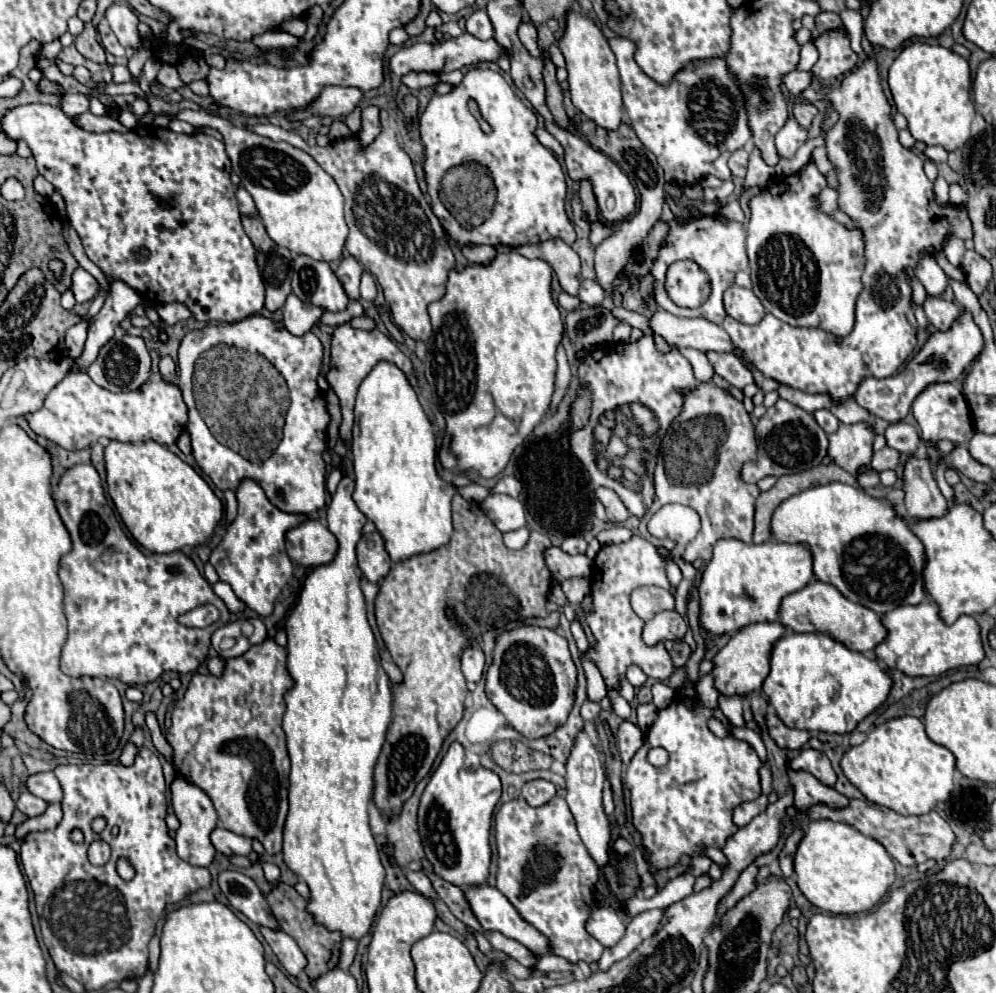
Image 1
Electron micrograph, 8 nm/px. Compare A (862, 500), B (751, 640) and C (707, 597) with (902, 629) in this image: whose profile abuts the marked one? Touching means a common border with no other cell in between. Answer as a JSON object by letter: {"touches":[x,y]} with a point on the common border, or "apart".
{"A":{"touches":[904,605]},"B":"apart","C":"apart"}

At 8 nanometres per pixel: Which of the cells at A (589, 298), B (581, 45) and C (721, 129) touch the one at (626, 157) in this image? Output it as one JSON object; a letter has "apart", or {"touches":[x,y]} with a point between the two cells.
{"A":{"touches":[603,287]},"B":{"touches":[603,127]},"C":{"touches":[647,149]}}

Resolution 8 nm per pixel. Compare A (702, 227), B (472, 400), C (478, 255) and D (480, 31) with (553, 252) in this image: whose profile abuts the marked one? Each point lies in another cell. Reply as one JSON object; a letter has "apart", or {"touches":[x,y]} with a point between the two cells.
{"A":"apart","B":{"touches":[536,258]},"C":"apart","D":"apart"}

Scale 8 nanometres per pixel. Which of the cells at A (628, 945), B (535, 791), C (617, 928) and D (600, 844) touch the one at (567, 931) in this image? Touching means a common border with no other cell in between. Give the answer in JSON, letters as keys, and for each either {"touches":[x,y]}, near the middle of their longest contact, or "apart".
{"A":{"touches":[601,956]},"B":{"touches":[540,805]},"C":{"touches":[590,933]},"D":{"touches":[578,831]}}

